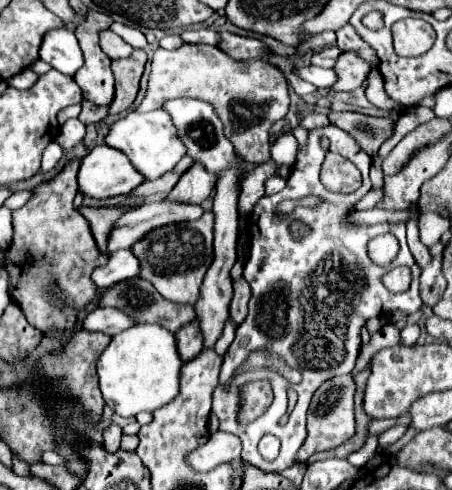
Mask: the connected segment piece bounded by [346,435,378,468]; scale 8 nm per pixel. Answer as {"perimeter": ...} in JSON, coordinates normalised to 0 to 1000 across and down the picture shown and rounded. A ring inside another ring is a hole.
{"perimeter":[[[819,888],[814,900],[810,900],[810,908],[805,908],[801,916],[774,924],[774,929],[765,933],[765,941],[792,955],[801,955],[836,924],[832,916],[836,916],[836,888]]]}

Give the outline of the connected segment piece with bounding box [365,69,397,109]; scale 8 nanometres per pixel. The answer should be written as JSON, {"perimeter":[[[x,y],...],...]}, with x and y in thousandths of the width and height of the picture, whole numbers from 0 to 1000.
{"perimeter":[[[823,141],[814,153],[816,171],[808,182],[814,204],[836,220],[865,222],[876,218],[847,182],[847,161],[836,141]]]}

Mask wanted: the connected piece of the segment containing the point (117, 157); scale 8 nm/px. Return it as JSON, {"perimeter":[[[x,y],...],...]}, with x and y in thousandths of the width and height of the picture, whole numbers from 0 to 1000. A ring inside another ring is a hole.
{"perimeter":[[[235,292],[208,300],[181,329],[173,353],[173,386],[186,398],[230,406],[248,398],[279,398],[301,386],[319,361],[288,337],[283,320]]]}

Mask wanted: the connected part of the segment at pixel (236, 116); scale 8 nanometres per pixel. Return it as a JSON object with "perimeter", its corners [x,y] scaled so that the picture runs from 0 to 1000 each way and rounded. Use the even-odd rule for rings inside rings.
{"perimeter":[[[416,88],[381,104],[367,104],[358,96],[345,100],[336,116],[327,186],[319,206],[305,214],[305,227],[341,227],[358,218],[363,206],[389,198],[425,198],[469,210],[496,251],[496,271],[513,288],[522,312],[531,312],[540,329],[566,337],[597,324],[593,263],[606,247],[628,243],[642,214],[628,157],[588,124],[527,129],[473,92]]]}

